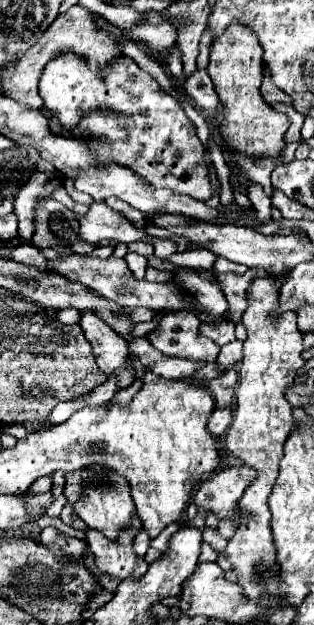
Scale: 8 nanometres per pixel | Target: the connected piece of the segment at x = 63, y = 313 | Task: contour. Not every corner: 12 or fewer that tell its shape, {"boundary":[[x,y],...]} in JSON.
{"boundary":[[75,308],[57,310],[63,324],[78,324],[81,314]]}

